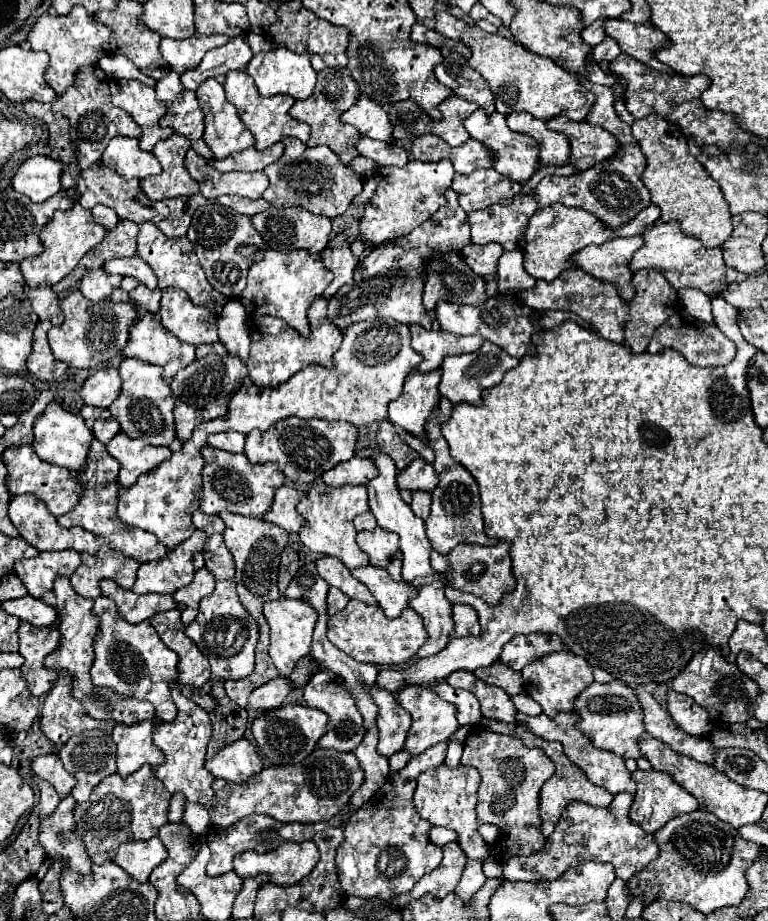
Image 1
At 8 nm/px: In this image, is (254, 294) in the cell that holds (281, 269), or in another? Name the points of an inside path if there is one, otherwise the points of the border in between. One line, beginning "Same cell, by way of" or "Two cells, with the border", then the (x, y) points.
Same cell, by way of (271, 283)

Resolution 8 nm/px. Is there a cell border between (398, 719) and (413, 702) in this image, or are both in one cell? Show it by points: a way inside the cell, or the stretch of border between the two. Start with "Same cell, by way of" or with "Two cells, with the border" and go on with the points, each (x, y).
Two cells, with the border (397, 697), (397, 701), (405, 711), (409, 712), (411, 719), (411, 726), (402, 750)

